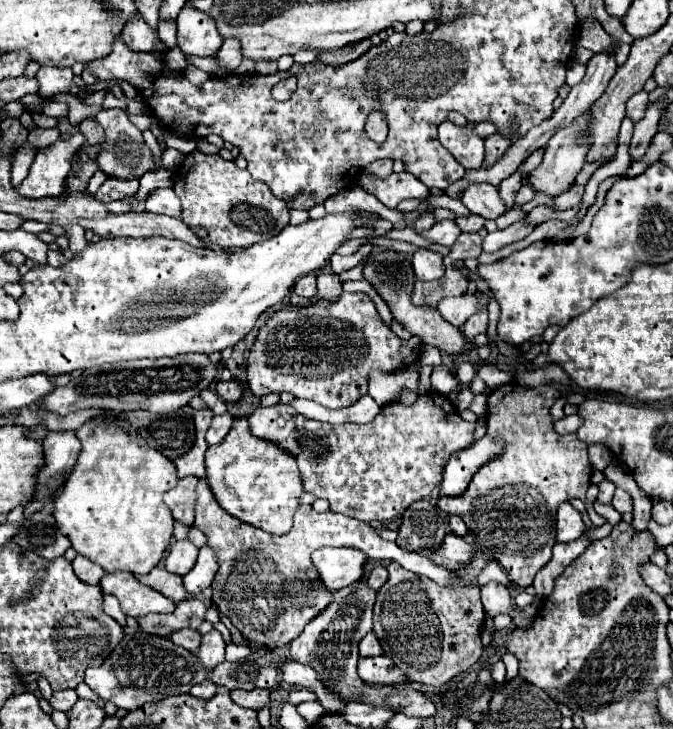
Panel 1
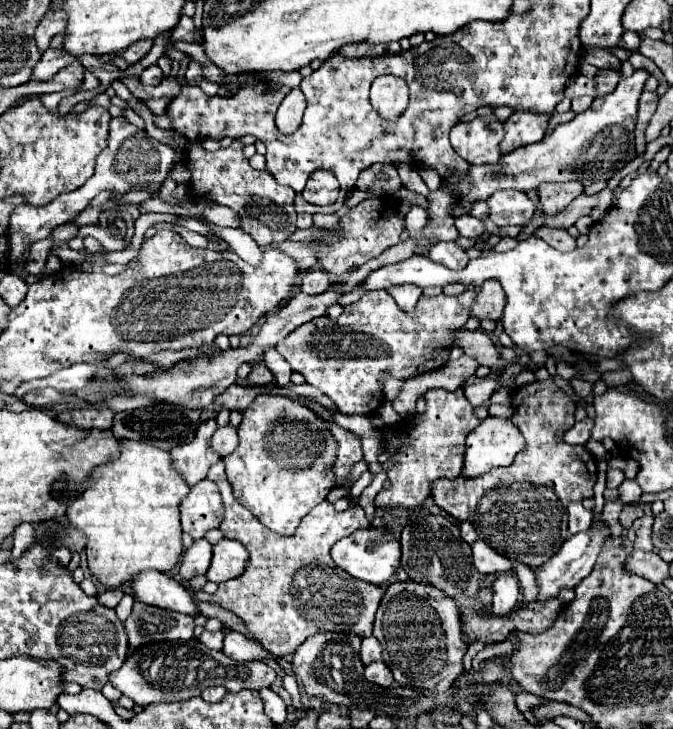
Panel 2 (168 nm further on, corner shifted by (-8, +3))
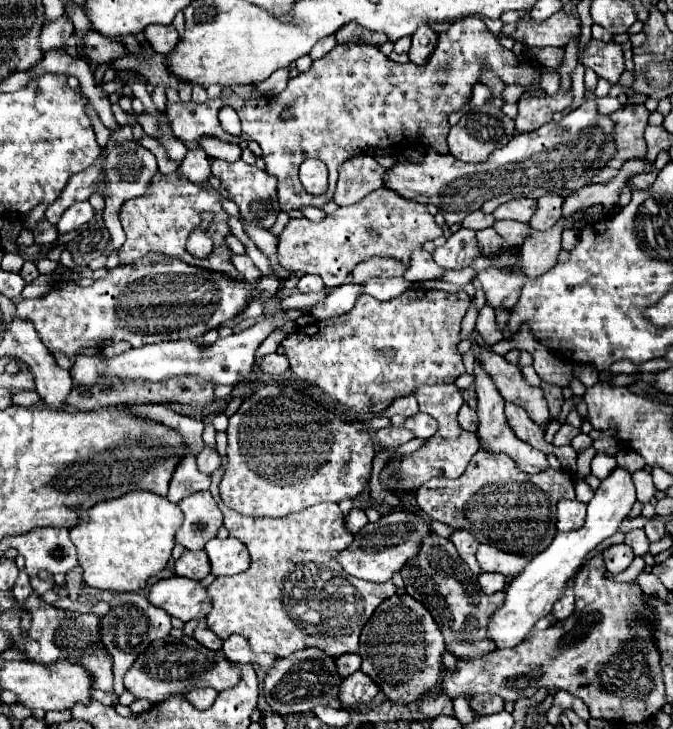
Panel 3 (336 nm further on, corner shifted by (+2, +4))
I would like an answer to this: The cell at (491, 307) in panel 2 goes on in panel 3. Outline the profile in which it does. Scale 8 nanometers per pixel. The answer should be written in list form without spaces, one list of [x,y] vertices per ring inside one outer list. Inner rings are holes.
[[[489,267],[481,273],[477,273],[477,279],[481,281],[485,293],[487,293],[487,303],[493,307],[503,307],[513,309],[521,289],[525,285],[525,277],[517,269],[499,269],[499,267]]]

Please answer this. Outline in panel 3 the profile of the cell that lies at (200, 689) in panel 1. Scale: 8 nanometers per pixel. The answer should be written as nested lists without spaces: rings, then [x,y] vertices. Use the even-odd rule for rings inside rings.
[[[193,689],[185,695],[185,699],[195,707],[195,709],[209,709],[217,697],[215,689]]]

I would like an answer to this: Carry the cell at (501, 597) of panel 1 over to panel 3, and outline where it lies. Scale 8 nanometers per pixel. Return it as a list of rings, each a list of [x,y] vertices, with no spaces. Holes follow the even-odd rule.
[[[481,573],[479,583],[487,595],[493,595],[493,593],[505,589],[505,577],[501,573]]]

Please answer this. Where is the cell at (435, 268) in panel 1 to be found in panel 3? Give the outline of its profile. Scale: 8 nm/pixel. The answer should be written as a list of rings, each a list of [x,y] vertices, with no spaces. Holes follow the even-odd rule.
[[[459,229],[453,233],[445,245],[437,247],[433,253],[433,259],[437,265],[445,269],[465,269],[473,263],[475,257],[481,257],[483,251],[477,245],[475,231],[473,229]]]

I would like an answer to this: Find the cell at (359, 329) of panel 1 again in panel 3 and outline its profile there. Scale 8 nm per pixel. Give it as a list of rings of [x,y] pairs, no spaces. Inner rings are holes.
[[[411,287],[403,295],[377,301],[371,295],[361,295],[355,307],[329,321],[317,321],[295,329],[281,345],[289,357],[291,371],[307,383],[315,383],[329,397],[337,399],[339,405],[349,407],[355,413],[381,415],[397,397],[413,395],[419,385],[453,383],[465,373],[463,355],[459,353],[461,343],[461,321],[467,313],[471,299],[467,293],[445,293],[437,289]]]

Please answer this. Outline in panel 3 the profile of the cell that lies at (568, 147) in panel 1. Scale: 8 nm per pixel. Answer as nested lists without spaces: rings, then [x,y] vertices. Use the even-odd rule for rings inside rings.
[[[547,195],[547,197],[541,197],[537,203],[539,203],[539,209],[537,209],[537,213],[531,217],[529,225],[531,225],[535,231],[547,231],[547,229],[551,229],[551,227],[561,219],[563,197]]]

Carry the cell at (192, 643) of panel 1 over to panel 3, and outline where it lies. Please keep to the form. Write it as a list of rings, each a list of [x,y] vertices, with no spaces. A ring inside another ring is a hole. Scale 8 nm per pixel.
[[[199,625],[197,629],[195,629],[195,633],[193,633],[193,637],[201,643],[201,645],[205,645],[207,649],[213,649],[213,651],[219,651],[221,647],[223,647],[223,639],[219,639],[209,627],[205,627],[205,625]]]

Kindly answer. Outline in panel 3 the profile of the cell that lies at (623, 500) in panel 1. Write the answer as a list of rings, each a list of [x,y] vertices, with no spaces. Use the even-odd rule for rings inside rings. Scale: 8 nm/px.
[[[615,467],[613,473],[609,473],[607,479],[601,481],[599,489],[595,491],[595,497],[587,505],[587,515],[585,525],[579,531],[558,532],[551,545],[535,555],[531,563],[525,567],[525,571],[513,579],[513,583],[505,591],[505,603],[493,613],[489,619],[487,635],[491,641],[495,641],[497,647],[515,647],[533,629],[533,625],[551,613],[555,601],[561,597],[565,591],[567,581],[577,573],[581,567],[585,555],[595,549],[603,539],[611,537],[615,531],[618,531],[619,523],[629,515],[629,511],[635,505],[635,485],[631,481],[631,473],[623,467]]]

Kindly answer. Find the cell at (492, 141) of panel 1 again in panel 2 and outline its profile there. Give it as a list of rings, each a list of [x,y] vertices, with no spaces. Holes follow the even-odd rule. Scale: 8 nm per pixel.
[[[515,112],[503,122],[505,138],[499,144],[501,154],[509,154],[521,146],[539,142],[545,136],[549,124],[547,114],[531,114],[531,112]]]

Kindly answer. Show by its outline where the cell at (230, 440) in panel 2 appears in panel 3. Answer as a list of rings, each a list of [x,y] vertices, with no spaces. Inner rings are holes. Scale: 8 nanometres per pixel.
[[[205,447],[199,455],[197,455],[197,469],[205,475],[211,475],[213,471],[217,471],[221,467],[221,457],[217,451],[211,451],[209,447]]]

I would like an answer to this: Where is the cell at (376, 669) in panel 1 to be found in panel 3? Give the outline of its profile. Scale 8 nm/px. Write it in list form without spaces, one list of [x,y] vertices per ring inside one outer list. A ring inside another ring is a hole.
[[[357,671],[353,677],[343,679],[339,689],[339,701],[343,707],[353,707],[355,703],[369,703],[379,693],[377,685],[365,677],[365,673]]]

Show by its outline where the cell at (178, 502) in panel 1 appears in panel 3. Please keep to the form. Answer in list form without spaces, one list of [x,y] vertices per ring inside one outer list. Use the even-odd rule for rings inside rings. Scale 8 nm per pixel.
[[[209,491],[193,493],[193,497],[185,497],[179,503],[185,519],[183,525],[177,529],[175,541],[189,551],[199,551],[205,547],[209,539],[213,539],[223,525],[221,509],[217,507],[215,499]]]

